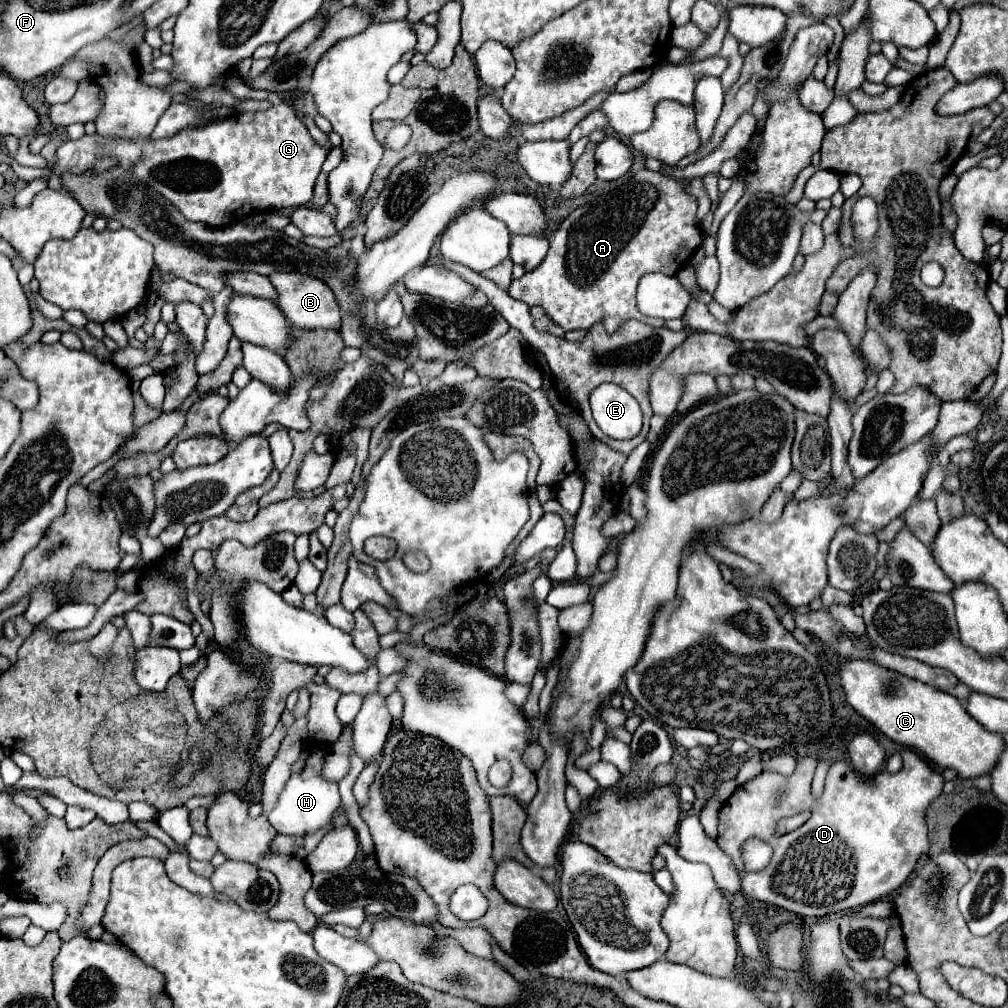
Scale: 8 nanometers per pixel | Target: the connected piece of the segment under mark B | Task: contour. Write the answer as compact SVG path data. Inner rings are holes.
M273 272L269 276L271 284L277 290L277 300L275 304L279 306L279 310L283 310L283 314L287 316L287 320L297 326L297 328L339 328L339 320L341 320L341 310L335 302L335 294L331 292L331 288L327 288L327 284L323 284L323 280L315 278L315 276L303 276L301 272Z

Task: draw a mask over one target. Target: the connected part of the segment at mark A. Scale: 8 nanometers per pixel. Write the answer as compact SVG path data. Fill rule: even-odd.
M643 168L615 190L573 210L559 230L553 232L543 264L539 264L533 272L527 272L523 278L513 280L509 296L529 306L541 306L553 322L563 326L563 330L589 330L595 322L603 322L607 332L615 332L619 324L629 318L641 320L649 326L663 326L665 320L649 318L639 312L635 304L635 290L639 278L647 272L661 272L667 276L677 274L691 262L693 254L701 246L703 232L697 224L697 198L687 192L689 182L691 180L677 180Z

